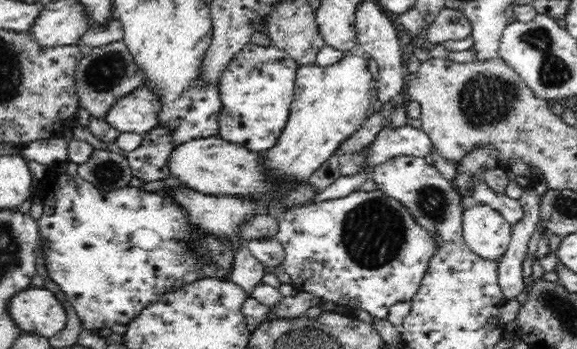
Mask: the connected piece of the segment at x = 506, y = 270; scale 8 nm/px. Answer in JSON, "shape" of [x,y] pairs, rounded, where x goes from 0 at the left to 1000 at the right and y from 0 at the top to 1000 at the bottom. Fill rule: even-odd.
{"shape":[[[922,513],[919,530],[906,542],[905,559],[898,573],[906,593],[905,633],[889,648],[889,673],[880,702],[880,713],[877,716],[877,725],[860,748],[863,762],[863,805],[875,860],[894,857],[894,851],[908,834],[908,777],[905,774],[905,759],[908,759],[908,742],[912,742],[912,731],[915,731],[915,691],[919,691],[925,659],[938,633],[936,573],[932,567],[932,556],[929,556],[924,539]]]}

